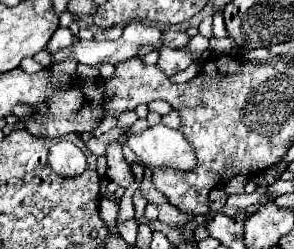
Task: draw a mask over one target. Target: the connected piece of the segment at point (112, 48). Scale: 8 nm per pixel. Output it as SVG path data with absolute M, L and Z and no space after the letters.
M133 21L125 27L123 35L117 41L79 41L77 45L71 45L67 49L61 49L57 53L51 53L51 65L61 63L67 59L75 59L77 63L85 65L117 65L121 61L127 61L137 55L137 49L141 45L151 45L159 49L161 43L161 31L157 27L145 25L141 21Z

